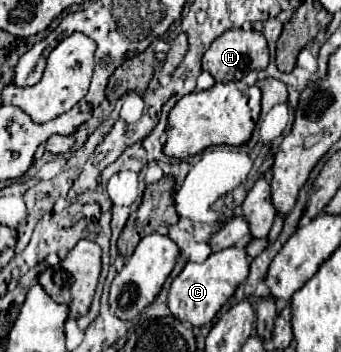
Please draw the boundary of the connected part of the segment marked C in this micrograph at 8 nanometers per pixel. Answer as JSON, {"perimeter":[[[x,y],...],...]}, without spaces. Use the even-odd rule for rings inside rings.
{"perimeter":[[[232,246],[210,254],[202,264],[188,262],[184,270],[174,278],[168,292],[168,308],[180,322],[190,322],[192,326],[204,326],[214,320],[218,310],[234,294],[236,286],[248,278],[248,254],[246,248]]]}

